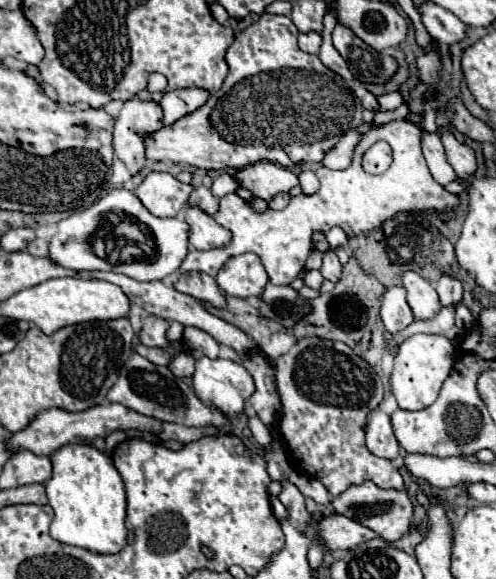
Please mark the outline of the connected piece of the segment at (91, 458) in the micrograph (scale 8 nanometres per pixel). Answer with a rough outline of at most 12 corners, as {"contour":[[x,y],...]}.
{"contour":[[105,450],[51,452],[51,536],[125,546],[125,486]]}

